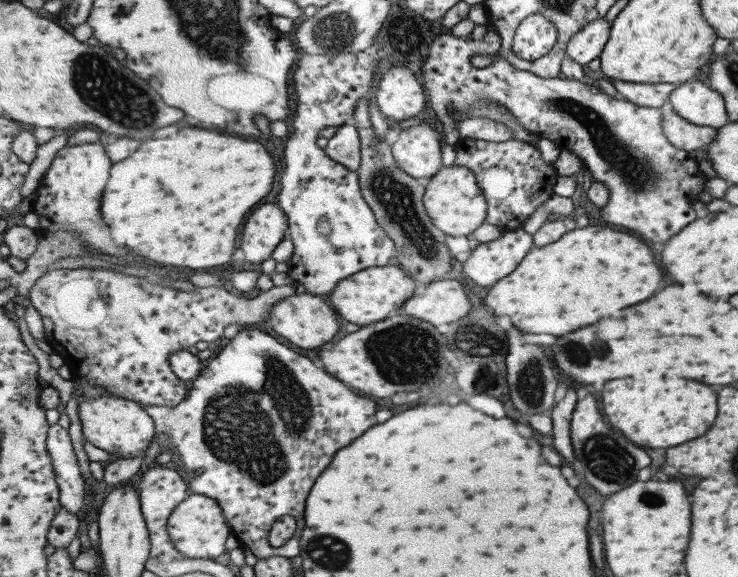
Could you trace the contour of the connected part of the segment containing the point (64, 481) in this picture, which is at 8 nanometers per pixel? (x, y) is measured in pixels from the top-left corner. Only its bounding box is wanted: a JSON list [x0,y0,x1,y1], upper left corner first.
[47,423,88,514]

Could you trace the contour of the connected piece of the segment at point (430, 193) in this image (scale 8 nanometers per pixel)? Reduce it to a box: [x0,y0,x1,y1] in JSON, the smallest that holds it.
[424,164,490,239]

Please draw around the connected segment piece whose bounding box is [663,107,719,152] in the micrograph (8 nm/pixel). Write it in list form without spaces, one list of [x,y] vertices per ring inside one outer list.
[[[674,107],[663,114],[663,130],[667,139],[674,143],[681,151],[691,152],[693,150],[707,151],[711,143],[715,141],[719,130],[711,126],[701,127],[687,121],[683,115],[679,115]]]

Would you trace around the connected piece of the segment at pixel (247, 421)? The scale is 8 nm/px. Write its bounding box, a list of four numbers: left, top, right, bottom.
[144,326,379,558]

